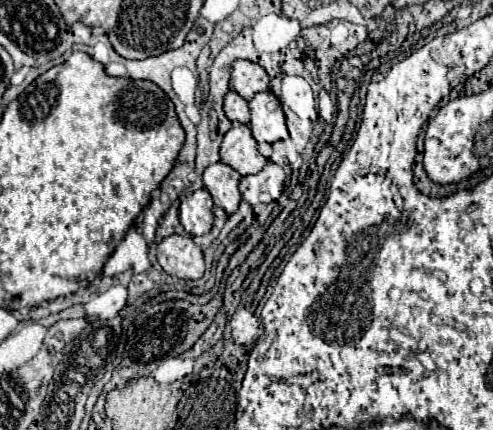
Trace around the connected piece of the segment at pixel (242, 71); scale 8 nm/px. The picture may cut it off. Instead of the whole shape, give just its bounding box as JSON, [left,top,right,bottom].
[231,60,269,100]

